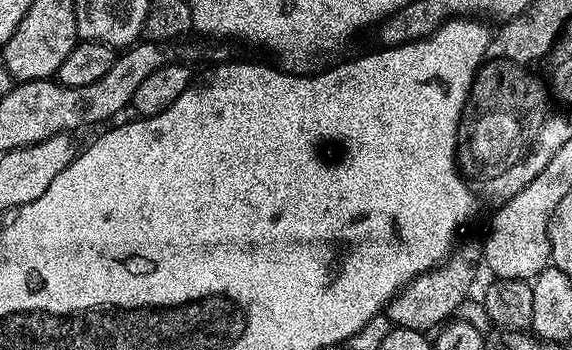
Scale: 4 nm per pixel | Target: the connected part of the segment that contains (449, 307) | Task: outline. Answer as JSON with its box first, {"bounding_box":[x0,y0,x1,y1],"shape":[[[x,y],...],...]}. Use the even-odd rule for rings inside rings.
{"bounding_box":[384,248,480,332],"shape":[[[466,248],[466,258],[463,258],[460,253],[455,253],[441,266],[435,266],[434,269],[418,275],[403,290],[399,290],[398,295],[390,301],[390,305],[384,311],[386,317],[394,326],[423,332],[441,327],[443,323],[457,315],[454,313],[461,308],[462,301],[469,296],[470,289],[474,286],[474,265],[477,262],[479,265],[480,250]]]}

